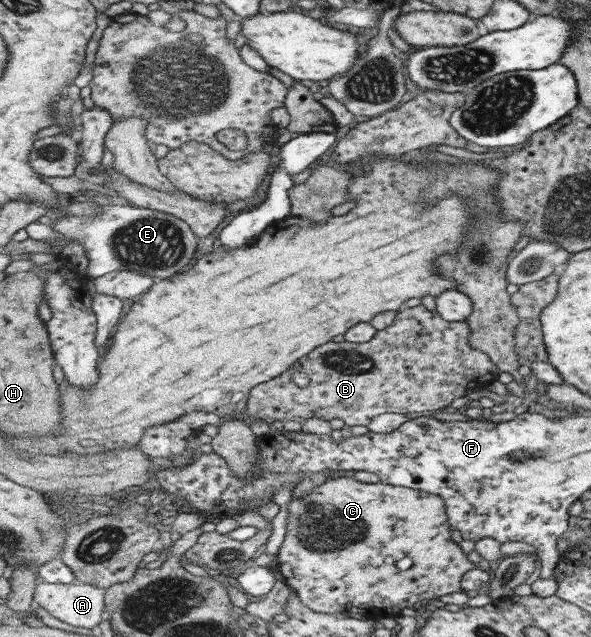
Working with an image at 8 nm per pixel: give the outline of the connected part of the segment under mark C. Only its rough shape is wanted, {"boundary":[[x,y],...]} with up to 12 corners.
{"boundary":[[328,478],[290,501],[303,605],[393,616],[461,593],[446,500]]}

